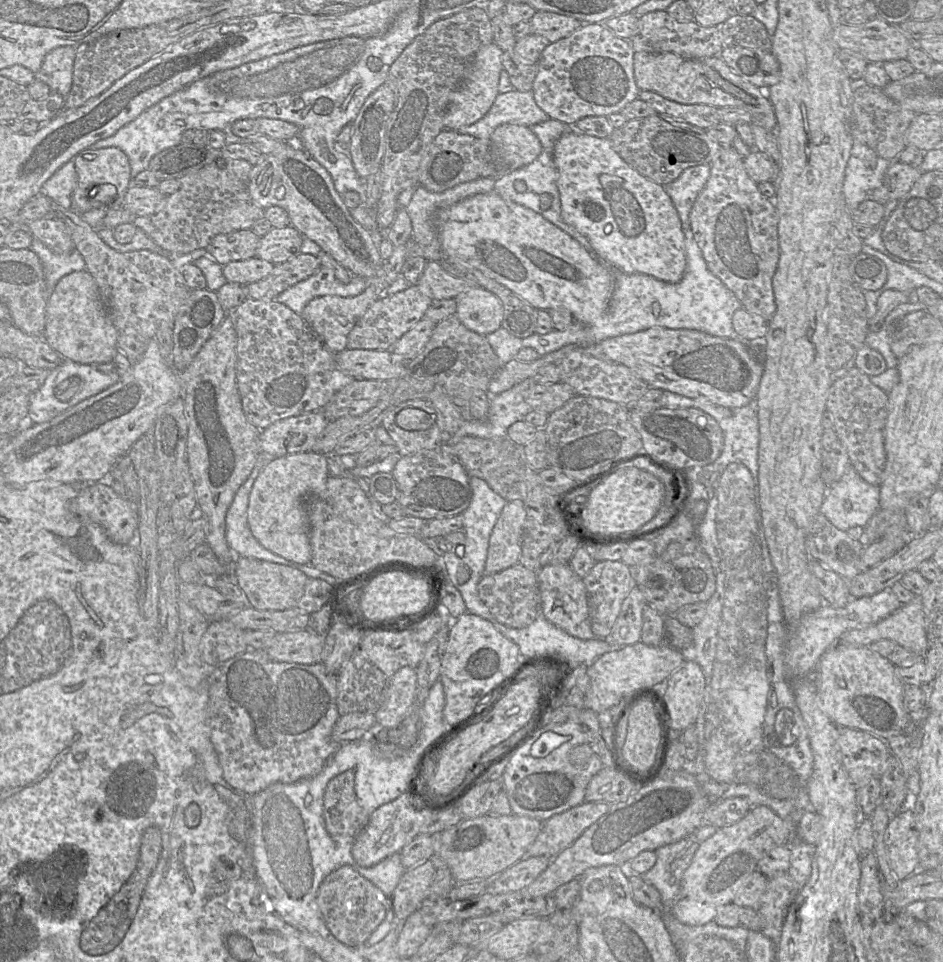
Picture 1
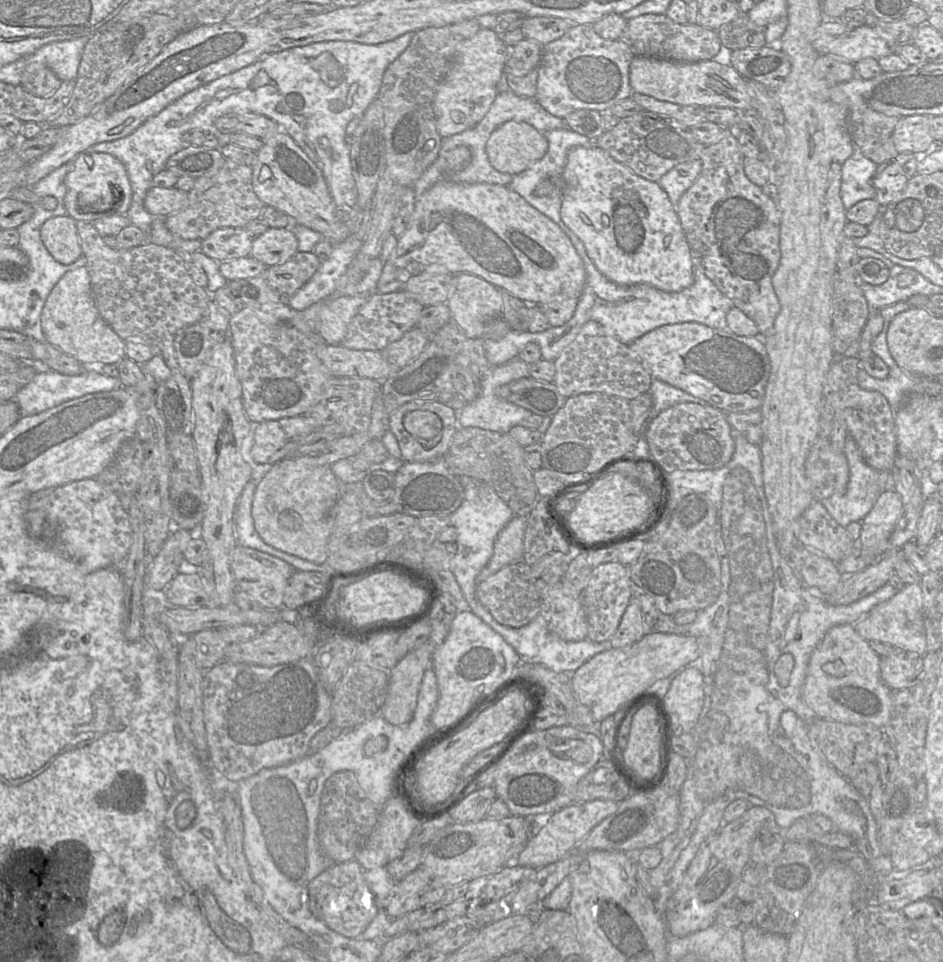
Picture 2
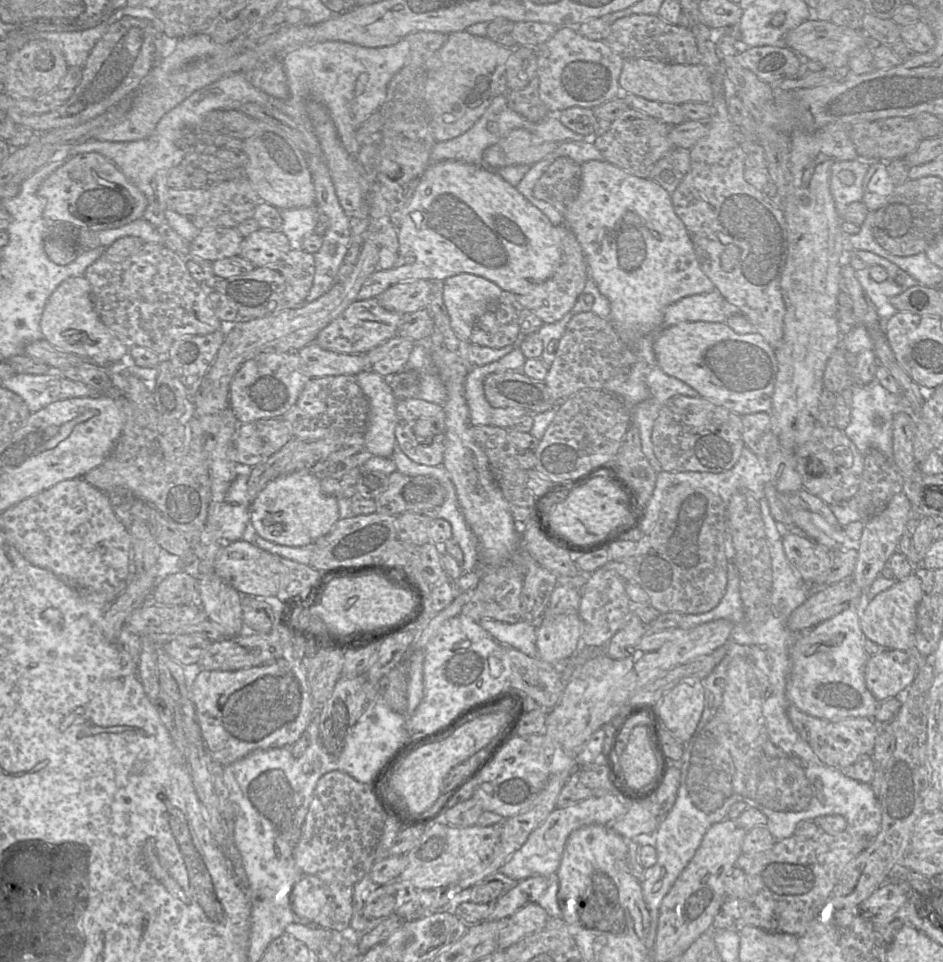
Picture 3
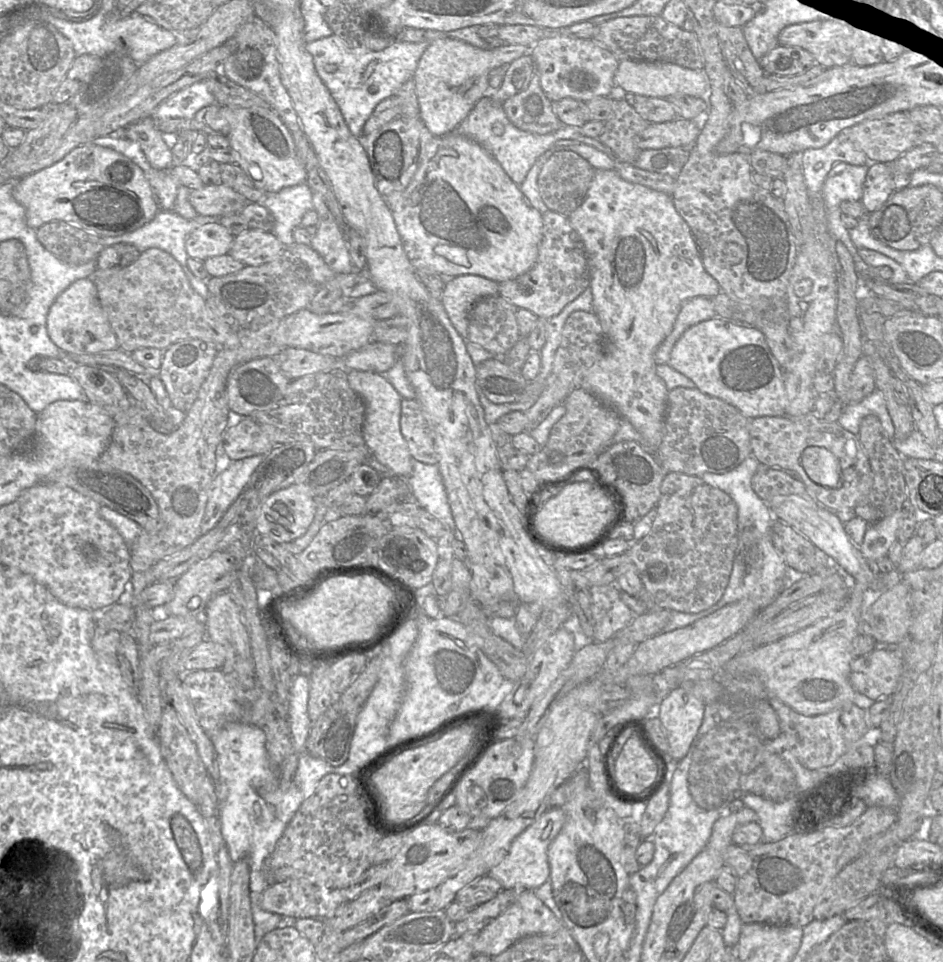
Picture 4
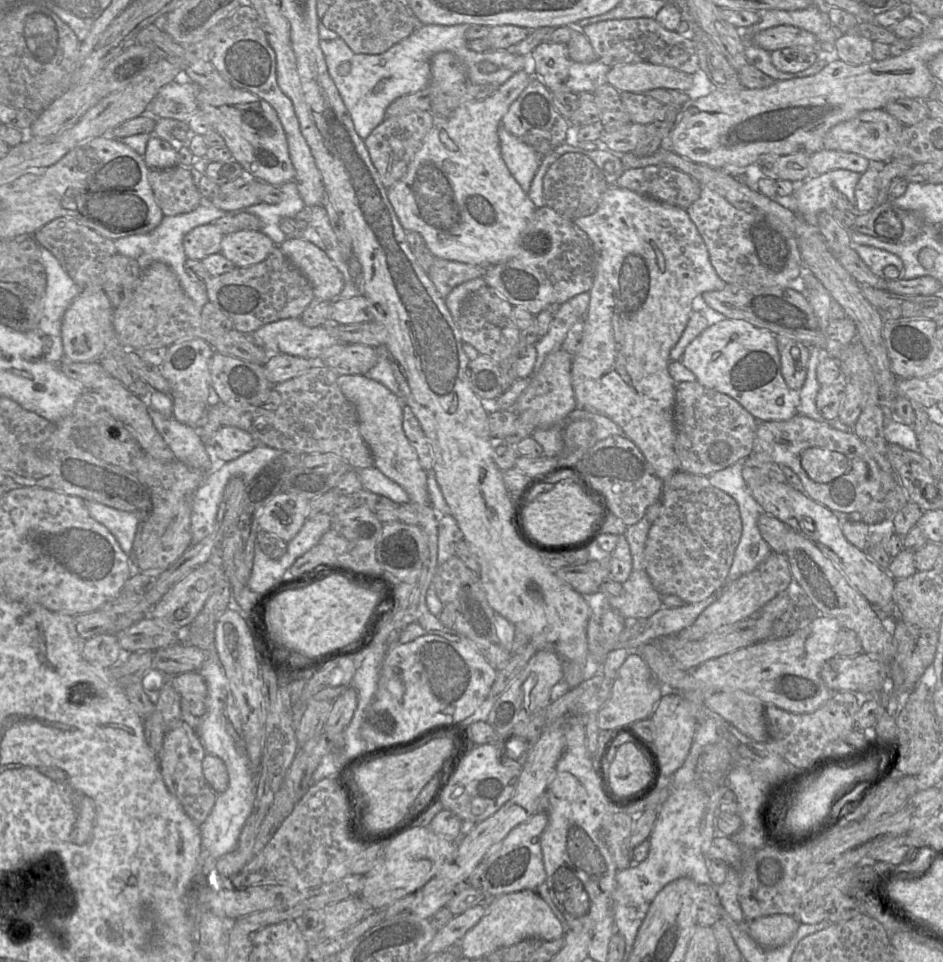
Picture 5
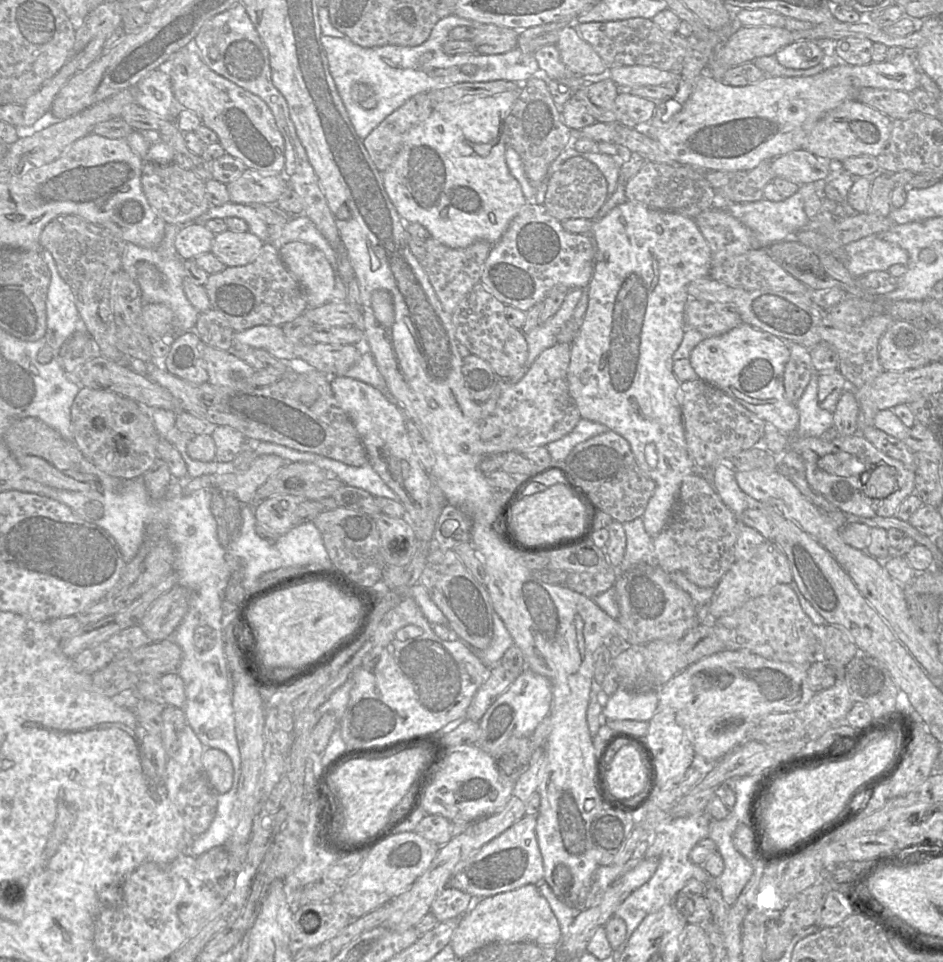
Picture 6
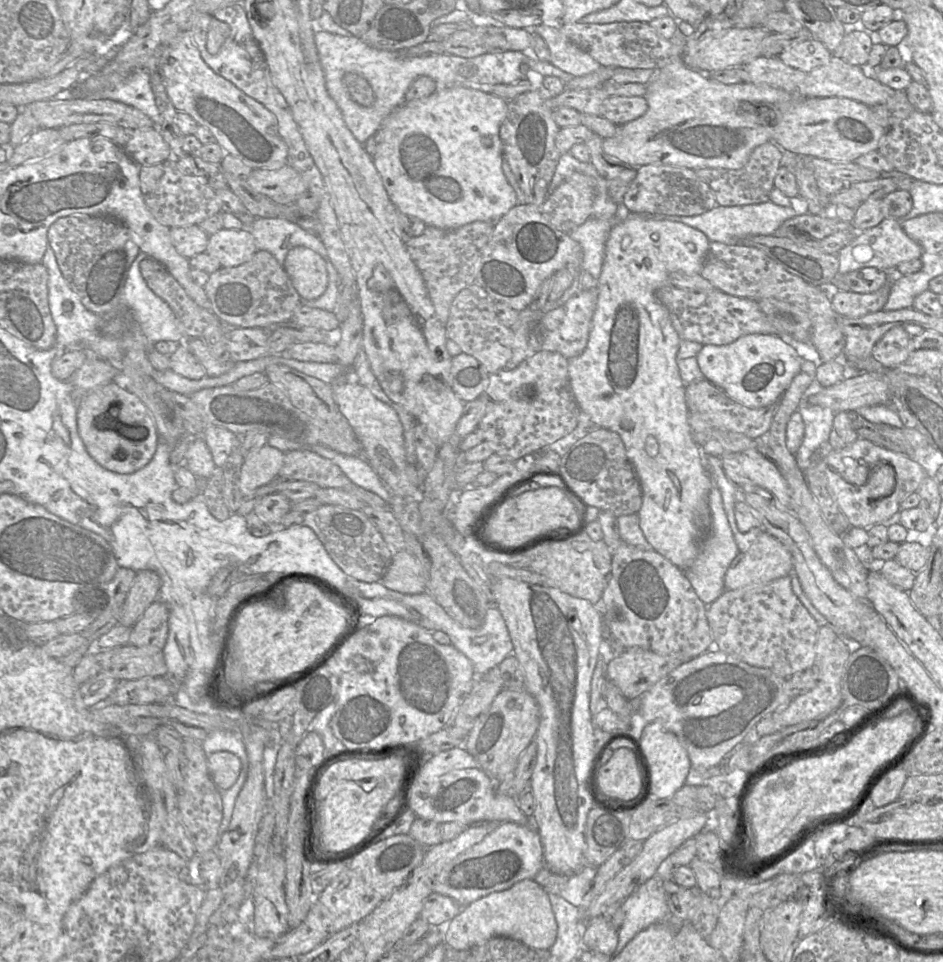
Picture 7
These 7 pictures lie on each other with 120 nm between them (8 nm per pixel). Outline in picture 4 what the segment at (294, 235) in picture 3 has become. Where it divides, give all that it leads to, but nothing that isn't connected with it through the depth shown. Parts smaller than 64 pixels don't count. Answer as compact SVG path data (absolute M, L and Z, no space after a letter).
M306 183L269 193L261 203L275 219L271 232L285 248L294 244L293 230L301 225L304 214L313 210L312 191Z

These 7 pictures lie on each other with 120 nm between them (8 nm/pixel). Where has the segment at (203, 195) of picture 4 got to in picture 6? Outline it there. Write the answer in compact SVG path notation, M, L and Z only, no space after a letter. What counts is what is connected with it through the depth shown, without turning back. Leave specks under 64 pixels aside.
M245 170L227 185L230 202L239 204L274 204L288 188L284 173L261 173Z

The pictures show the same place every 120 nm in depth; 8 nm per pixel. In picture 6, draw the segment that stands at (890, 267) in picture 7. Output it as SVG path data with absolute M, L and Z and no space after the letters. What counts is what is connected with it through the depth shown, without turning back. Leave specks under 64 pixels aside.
M870 235L843 247L843 264L852 277L873 271L888 271L895 265L907 265L908 253L898 245Z

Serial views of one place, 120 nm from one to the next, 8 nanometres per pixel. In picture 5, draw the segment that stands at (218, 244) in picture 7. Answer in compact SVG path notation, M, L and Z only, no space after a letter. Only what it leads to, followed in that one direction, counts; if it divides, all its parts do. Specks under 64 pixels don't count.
M237 230L223 236L220 253L235 267L248 267L264 261L275 246L261 231Z

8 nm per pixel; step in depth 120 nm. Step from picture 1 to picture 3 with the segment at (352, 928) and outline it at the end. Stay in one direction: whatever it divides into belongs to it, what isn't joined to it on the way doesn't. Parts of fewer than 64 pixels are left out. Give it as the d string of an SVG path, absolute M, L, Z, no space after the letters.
M315 874L305 875L295 884L291 892L291 908L296 915L308 919L313 925L337 931L350 930L353 916L353 892L353 886L325 883Z

